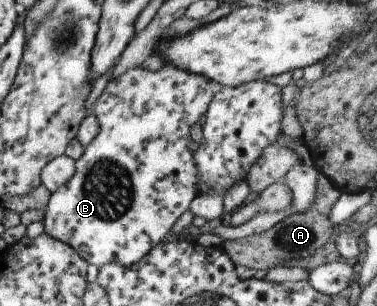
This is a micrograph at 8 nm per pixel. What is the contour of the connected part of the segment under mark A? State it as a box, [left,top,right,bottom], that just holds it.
[220,173,342,270]

